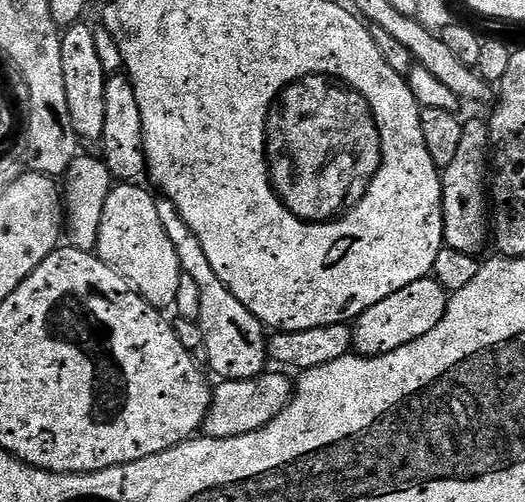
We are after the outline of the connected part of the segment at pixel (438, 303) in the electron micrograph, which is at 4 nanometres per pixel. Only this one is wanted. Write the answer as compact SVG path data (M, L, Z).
M433 277L412 281L412 285L404 285L404 289L392 293L392 297L384 297L384 301L376 301L372 309L353 320L353 350L371 359L377 355L392 353L392 349L400 349L400 345L408 345L424 337L424 333L432 333L432 329L436 329L436 325L440 325L444 317L447 302L447 291Z

